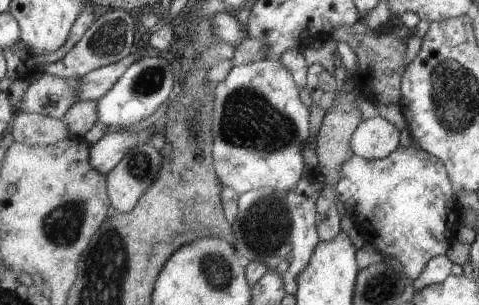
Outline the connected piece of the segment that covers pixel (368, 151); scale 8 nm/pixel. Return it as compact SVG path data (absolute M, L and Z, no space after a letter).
M380 115L365 120L354 132L350 143L353 154L366 159L382 159L399 147L400 131Z

